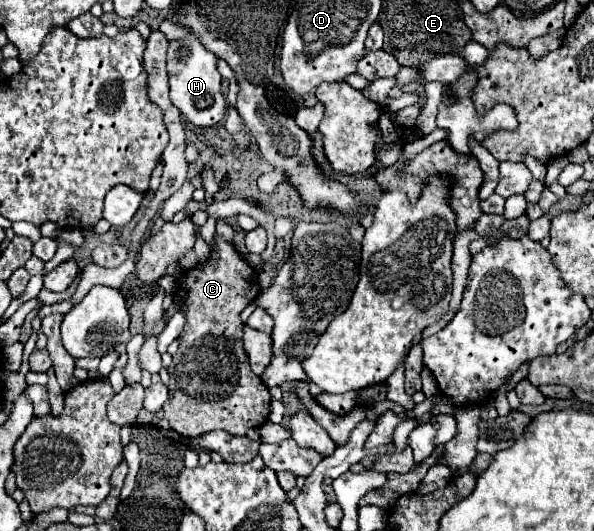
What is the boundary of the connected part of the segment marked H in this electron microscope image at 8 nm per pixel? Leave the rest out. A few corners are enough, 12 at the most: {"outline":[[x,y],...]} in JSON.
{"outline":[[170,41],[170,99],[196,127],[226,115],[216,55]]}

